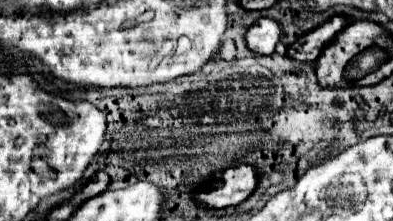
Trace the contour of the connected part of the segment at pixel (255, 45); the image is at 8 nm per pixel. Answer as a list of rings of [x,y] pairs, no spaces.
[[[262,17],[258,19],[244,35],[244,41],[246,41],[246,47],[254,53],[260,53],[260,55],[272,55],[274,53],[274,47],[276,43],[280,41],[282,37],[282,31],[278,27],[278,23],[274,23],[272,19],[268,17]]]

